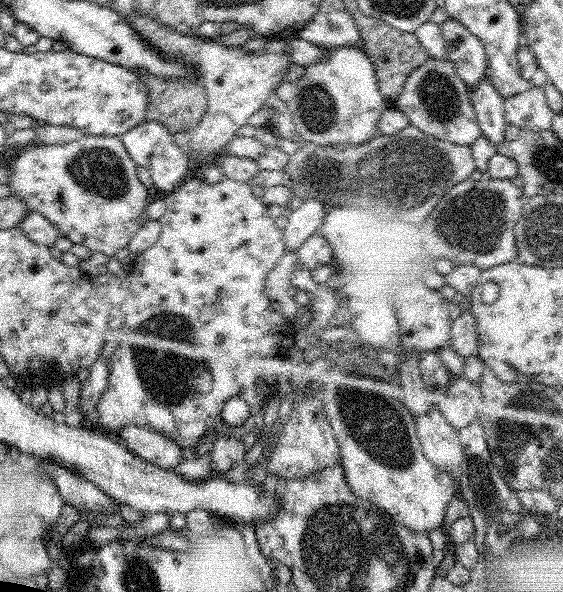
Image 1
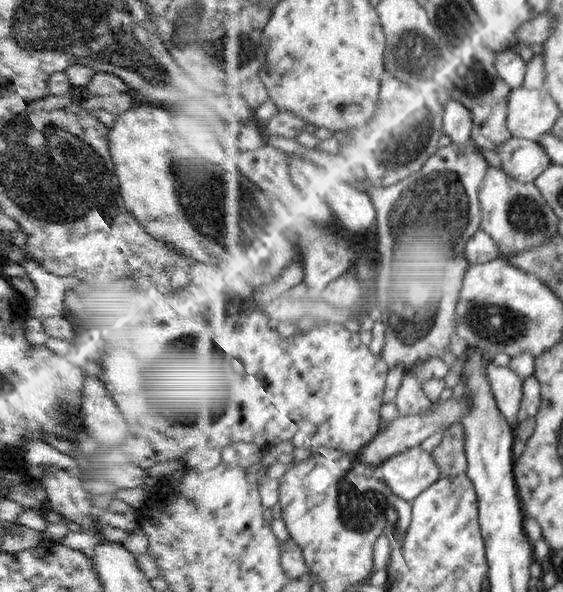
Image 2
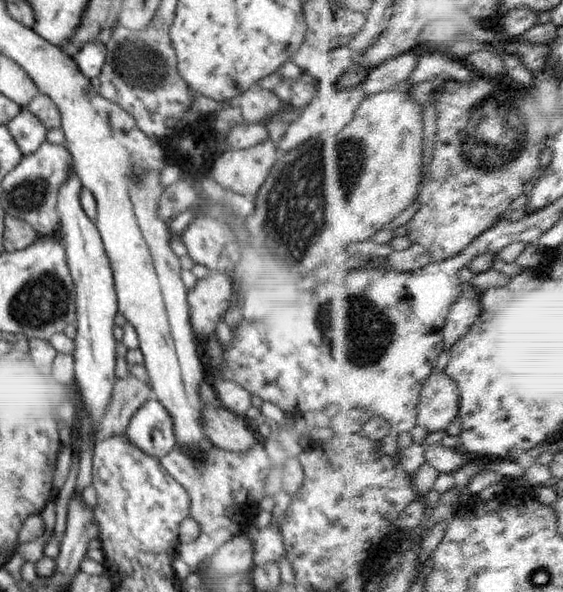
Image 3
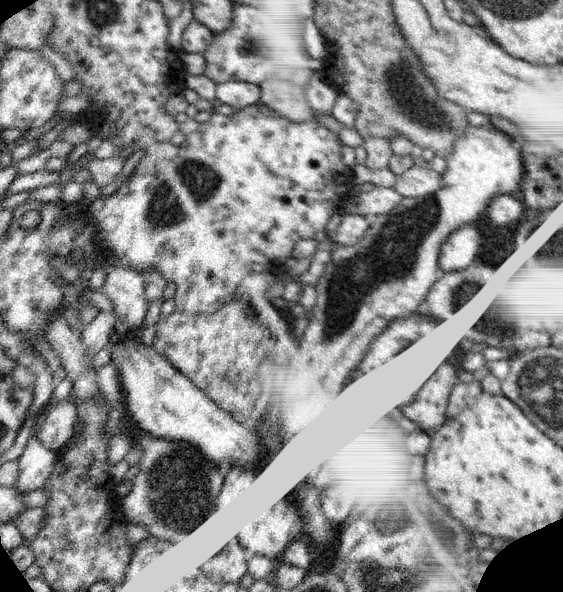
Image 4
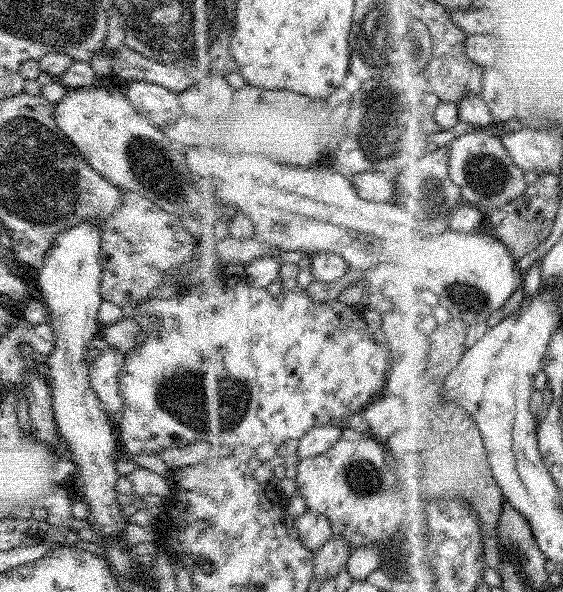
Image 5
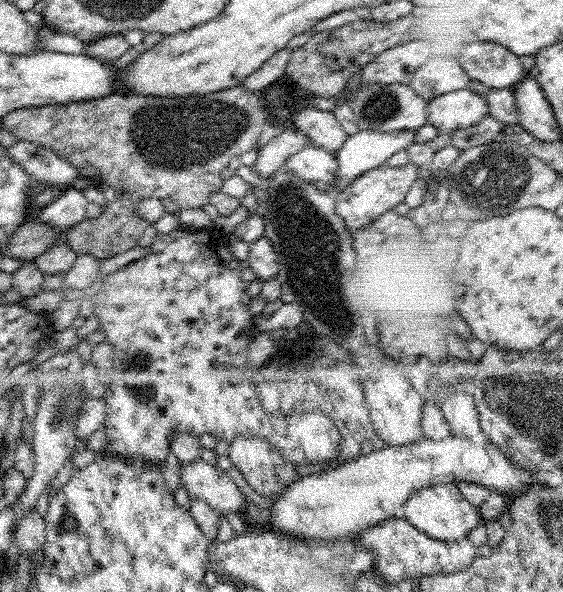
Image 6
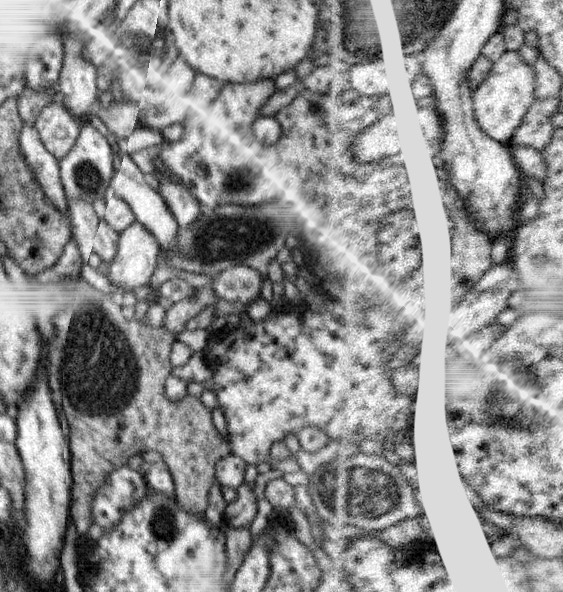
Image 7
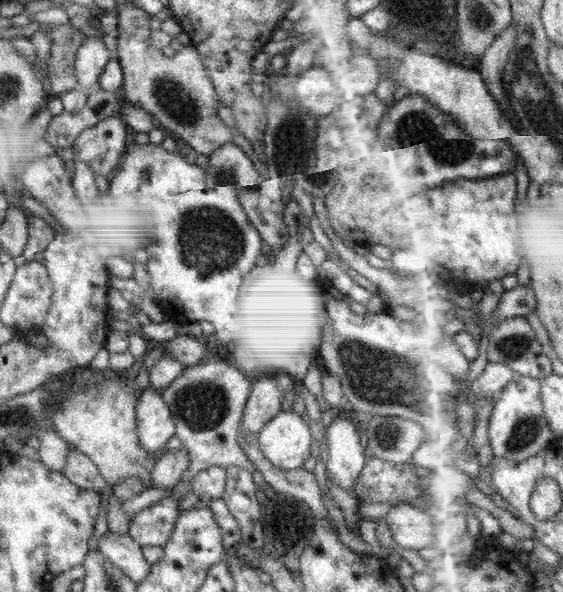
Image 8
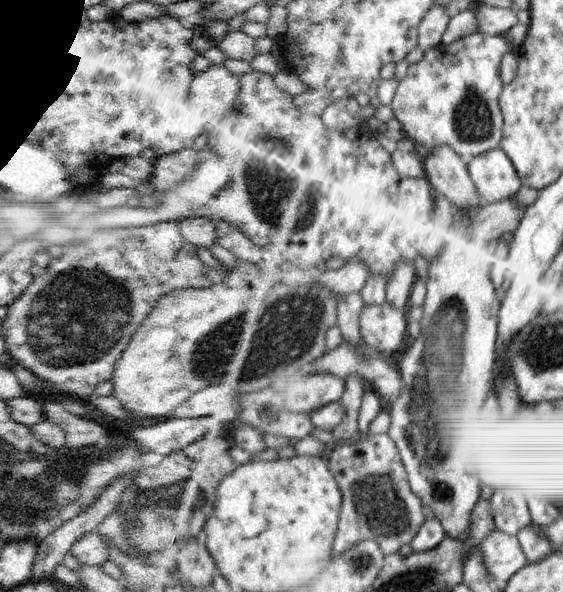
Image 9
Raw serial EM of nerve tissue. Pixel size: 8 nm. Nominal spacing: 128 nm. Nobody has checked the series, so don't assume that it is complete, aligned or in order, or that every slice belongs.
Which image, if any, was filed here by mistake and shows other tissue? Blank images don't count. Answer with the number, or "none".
8

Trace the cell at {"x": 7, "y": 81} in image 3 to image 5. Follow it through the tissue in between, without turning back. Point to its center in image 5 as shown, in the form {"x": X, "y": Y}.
{"x": 497, "y": 92}

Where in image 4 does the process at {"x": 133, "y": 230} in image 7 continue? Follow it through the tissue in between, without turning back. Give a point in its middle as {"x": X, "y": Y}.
{"x": 459, "y": 250}

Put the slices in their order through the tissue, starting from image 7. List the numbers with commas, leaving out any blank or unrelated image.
7, 6, 4, 5, 1, 2, 9, 3

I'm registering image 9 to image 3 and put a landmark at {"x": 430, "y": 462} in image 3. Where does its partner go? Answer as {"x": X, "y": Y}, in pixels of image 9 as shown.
{"x": 250, "y": 33}

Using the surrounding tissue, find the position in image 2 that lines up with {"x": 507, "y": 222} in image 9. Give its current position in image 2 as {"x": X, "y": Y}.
{"x": 440, "y": 432}

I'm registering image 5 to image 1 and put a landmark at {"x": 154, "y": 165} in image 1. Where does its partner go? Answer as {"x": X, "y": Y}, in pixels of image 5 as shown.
{"x": 390, "y": 437}

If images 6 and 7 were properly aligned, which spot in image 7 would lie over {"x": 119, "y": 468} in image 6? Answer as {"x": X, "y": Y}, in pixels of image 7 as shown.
{"x": 466, "y": 431}

